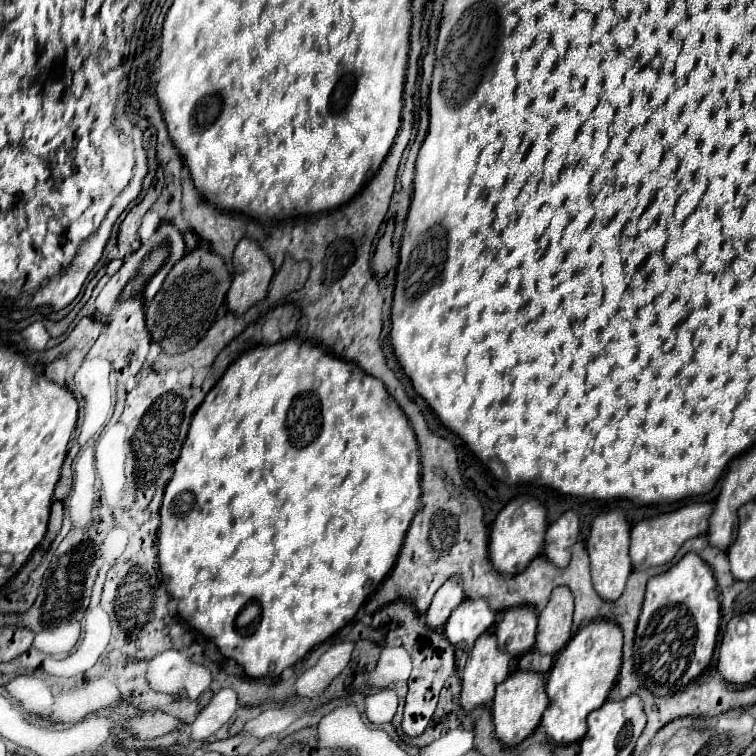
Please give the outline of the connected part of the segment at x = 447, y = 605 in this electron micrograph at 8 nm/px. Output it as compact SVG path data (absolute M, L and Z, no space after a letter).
M459 578L449 580L447 584L443 584L443 588L439 588L439 592L435 594L425 618L427 618L427 626L431 630L437 630L441 626L445 626L445 622L449 620L451 612L463 602L463 588Z

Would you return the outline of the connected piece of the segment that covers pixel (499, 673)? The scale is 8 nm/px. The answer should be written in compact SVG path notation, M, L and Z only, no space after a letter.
M487 632L487 636L481 636L475 642L475 648L469 652L469 658L467 658L467 664L465 664L465 670L461 676L461 684L463 684L461 698L459 698L461 706L465 710L489 706L493 702L497 684L509 676L509 670L511 670L511 658L507 658L507 654L495 644L495 636L491 632Z

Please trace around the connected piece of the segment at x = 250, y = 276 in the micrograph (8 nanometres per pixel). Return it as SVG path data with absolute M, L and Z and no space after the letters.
M247 238L237 244L233 264L235 276L227 292L227 308L241 316L267 296L267 286L273 278L273 264L261 246Z

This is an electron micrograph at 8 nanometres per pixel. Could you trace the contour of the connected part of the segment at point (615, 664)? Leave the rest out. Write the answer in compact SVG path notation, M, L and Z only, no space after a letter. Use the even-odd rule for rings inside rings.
M591 622L581 628L573 640L557 654L555 666L547 676L547 696L549 708L545 710L541 724L547 736L557 744L573 744L585 736L587 714L601 708L617 680L621 668L621 646L623 632L611 622Z

